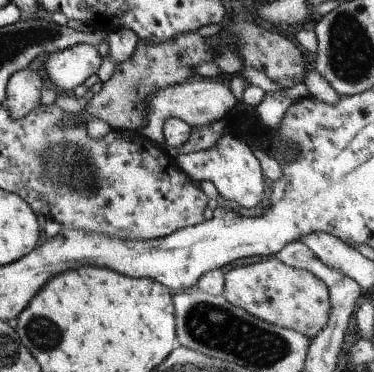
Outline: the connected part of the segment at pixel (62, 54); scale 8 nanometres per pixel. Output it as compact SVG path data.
M86 43L75 44L67 49L49 53L47 60L43 61L44 74L46 74L48 79L54 84L55 90L62 94L63 90L70 92L75 86L82 84L88 76L92 76L92 74L96 73L101 60L102 58L95 46Z

